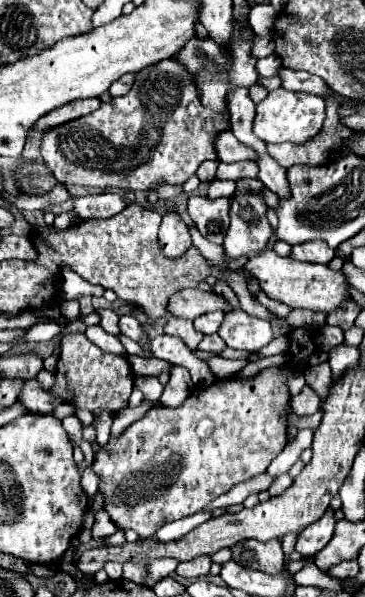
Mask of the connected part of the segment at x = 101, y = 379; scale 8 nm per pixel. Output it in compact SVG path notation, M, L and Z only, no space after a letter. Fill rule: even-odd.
M65 333L61 339L61 355L57 363L57 379L55 385L49 389L51 395L61 397L67 403L73 403L79 409L105 409L113 415L127 407L127 399L133 389L135 373L125 357L117 357L111 353L101 351L97 345L87 341L83 333ZM65 379L65 385L63 381Z

